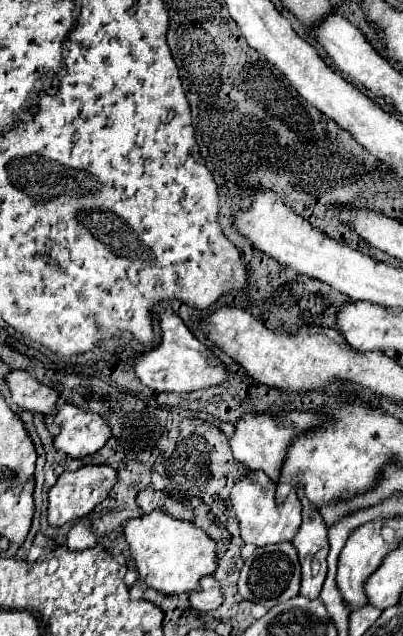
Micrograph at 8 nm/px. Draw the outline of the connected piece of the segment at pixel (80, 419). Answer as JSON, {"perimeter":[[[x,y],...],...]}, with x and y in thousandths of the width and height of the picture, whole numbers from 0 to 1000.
{"perimeter":[[[156,640],[141,653],[112,656],[117,668],[151,668],[151,681],[132,690],[136,703],[176,719],[216,719],[241,712],[266,690],[275,687],[275,671],[266,662],[241,653],[221,649],[201,640],[176,640],[161,646],[156,659]]]}

